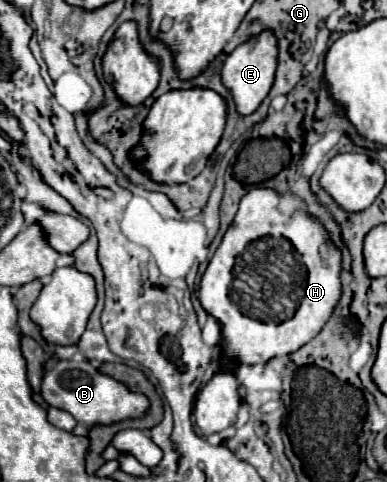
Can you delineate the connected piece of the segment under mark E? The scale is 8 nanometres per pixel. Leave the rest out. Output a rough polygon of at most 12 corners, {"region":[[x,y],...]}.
{"region":[[262,32],[222,66],[236,112],[250,116],[274,84],[276,38]]}

